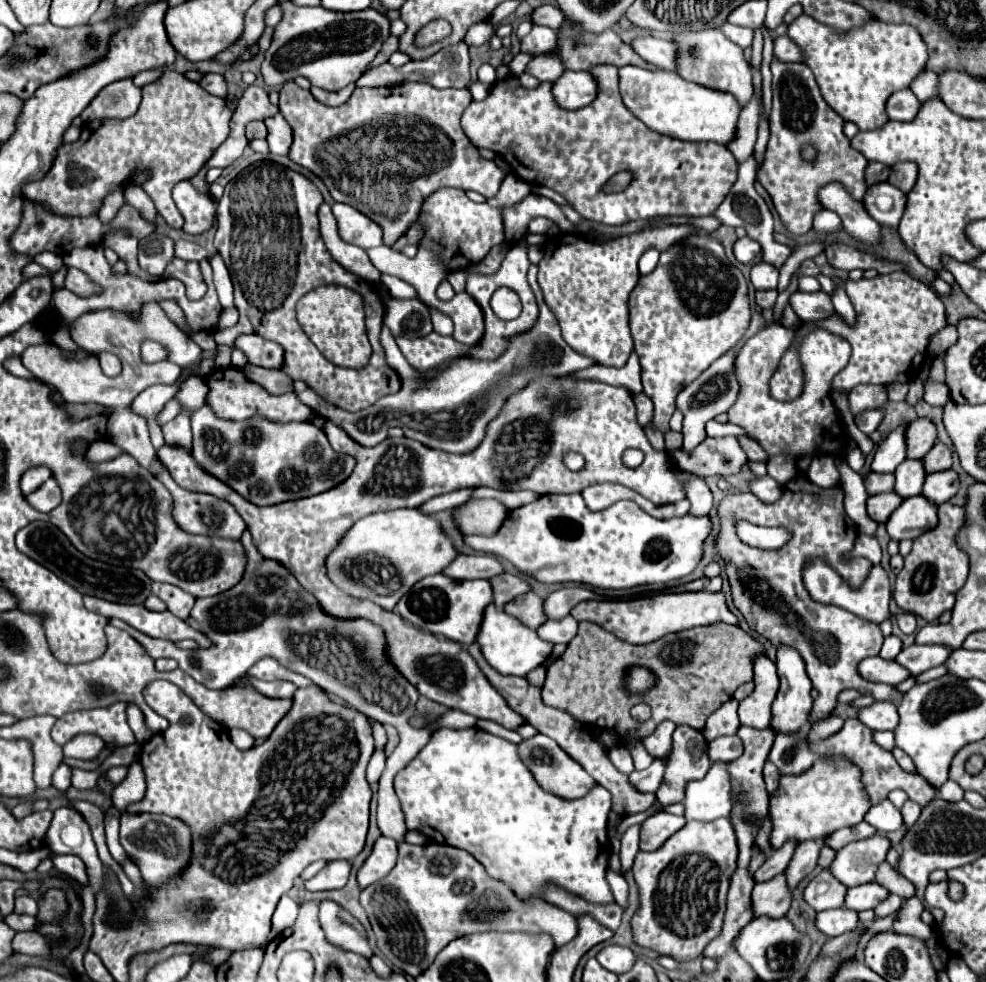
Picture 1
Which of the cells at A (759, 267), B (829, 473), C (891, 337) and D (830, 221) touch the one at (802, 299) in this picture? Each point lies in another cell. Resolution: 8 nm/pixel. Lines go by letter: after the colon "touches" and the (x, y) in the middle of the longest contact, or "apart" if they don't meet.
A: apart
B: apart
C: touches (820, 320)
D: apart

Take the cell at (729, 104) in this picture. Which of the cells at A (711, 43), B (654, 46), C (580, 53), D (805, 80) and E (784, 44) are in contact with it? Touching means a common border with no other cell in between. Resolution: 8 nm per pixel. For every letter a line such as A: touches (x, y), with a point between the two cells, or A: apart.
A: touches (710, 87)
B: touches (667, 70)
C: touches (639, 66)
D: apart
E: apart

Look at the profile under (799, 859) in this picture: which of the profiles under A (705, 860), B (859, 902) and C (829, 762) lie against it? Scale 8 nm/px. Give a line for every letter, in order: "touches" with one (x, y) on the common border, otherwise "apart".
A: apart
B: apart
C: touches (812, 839)

